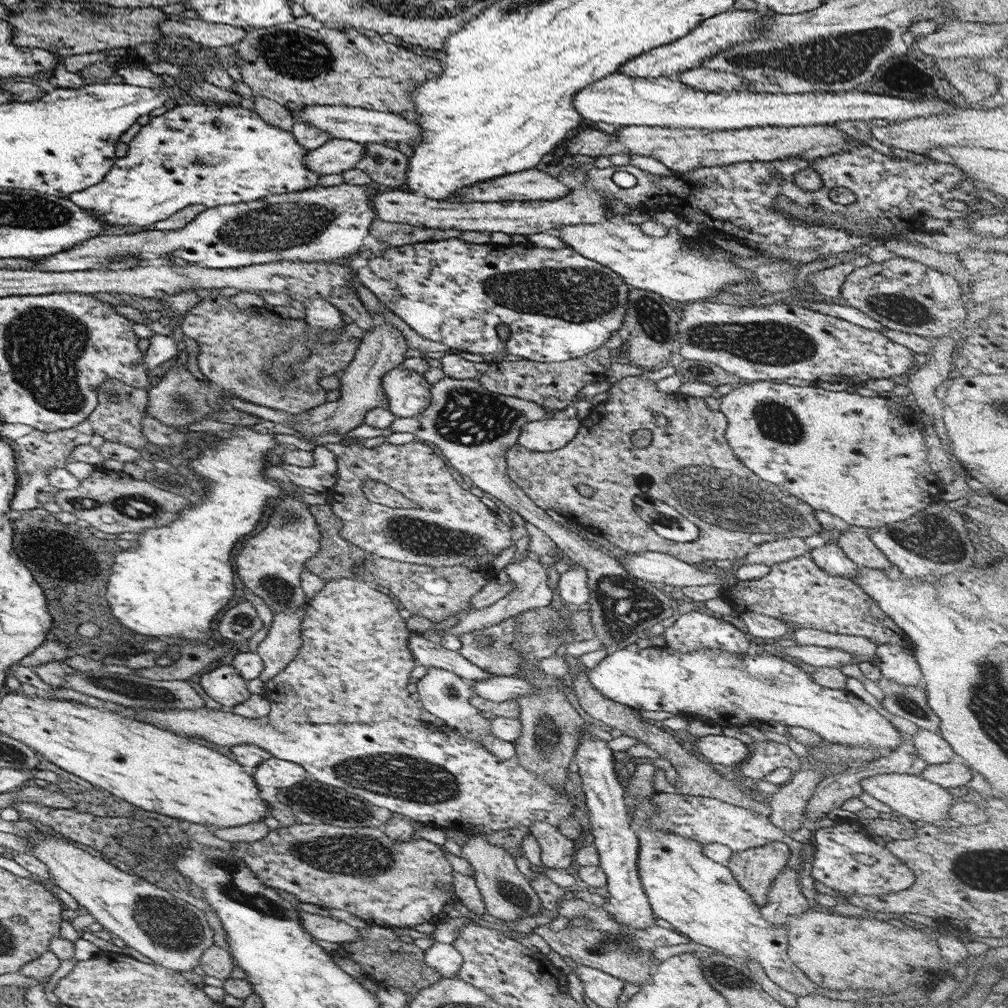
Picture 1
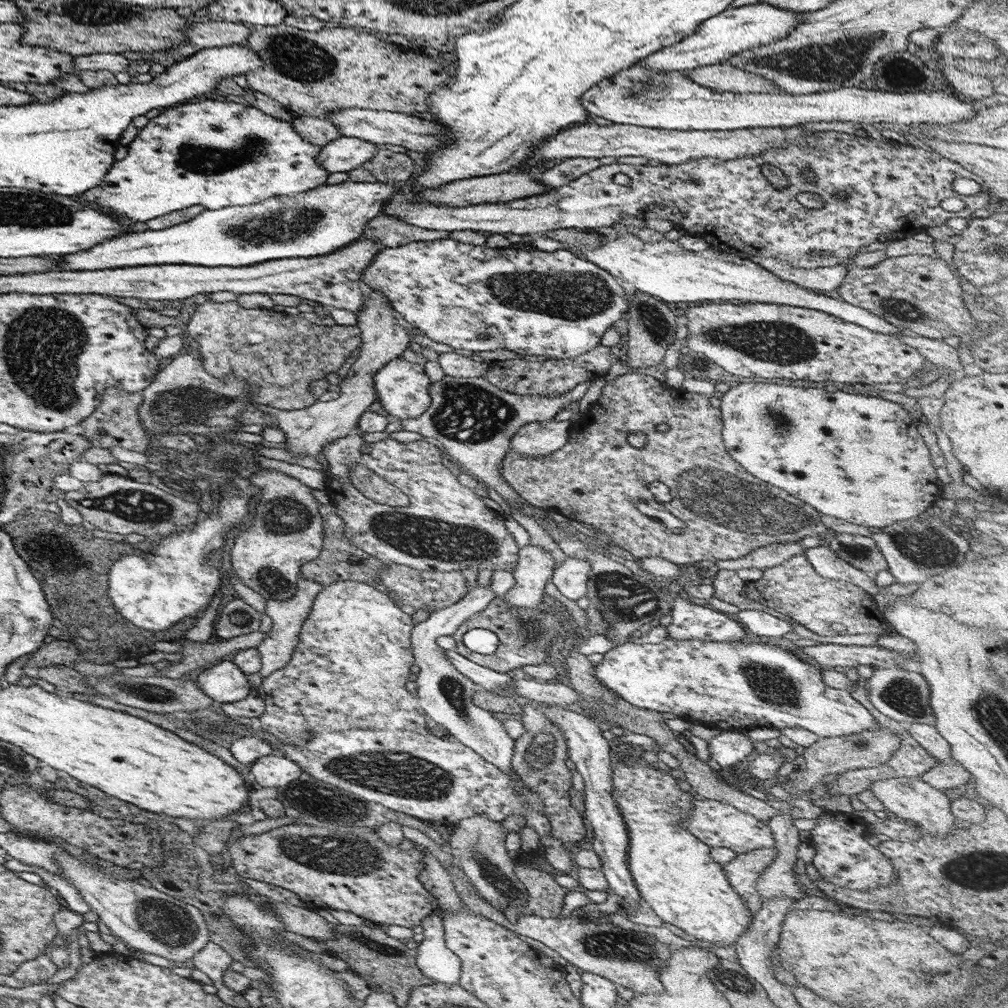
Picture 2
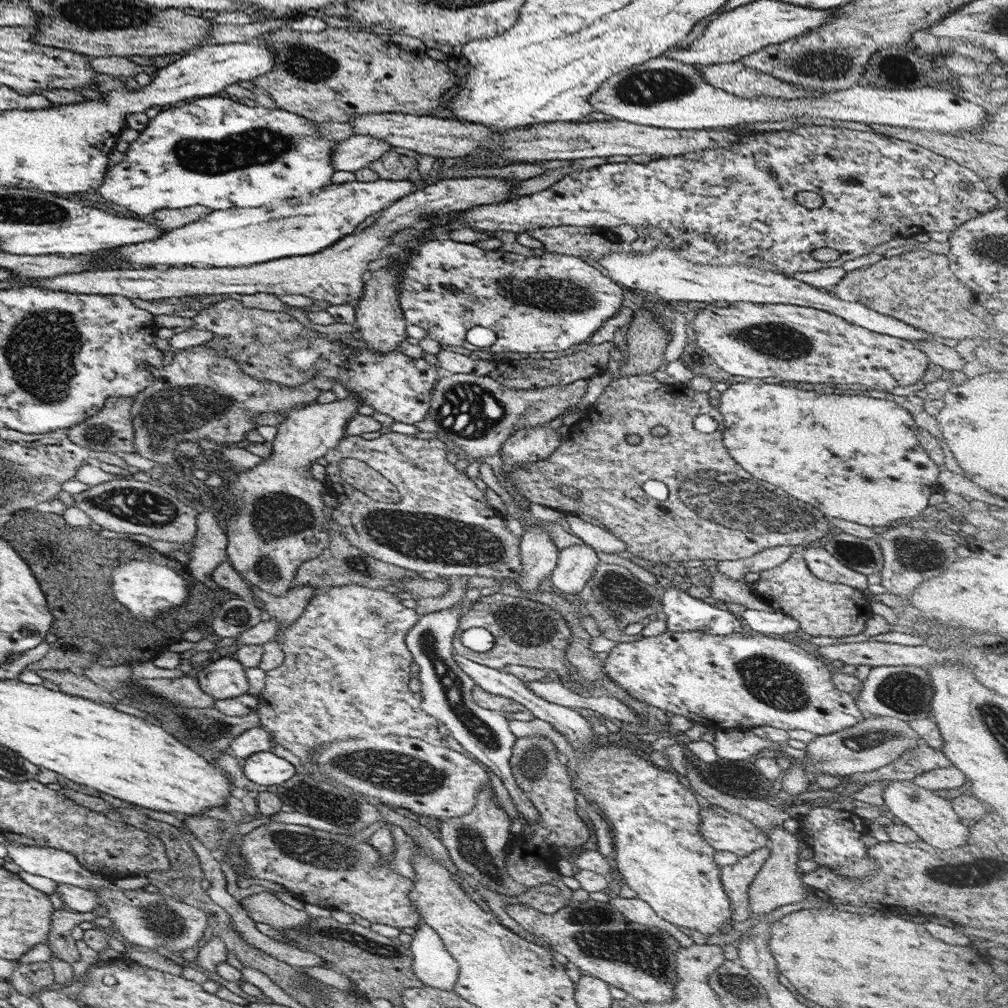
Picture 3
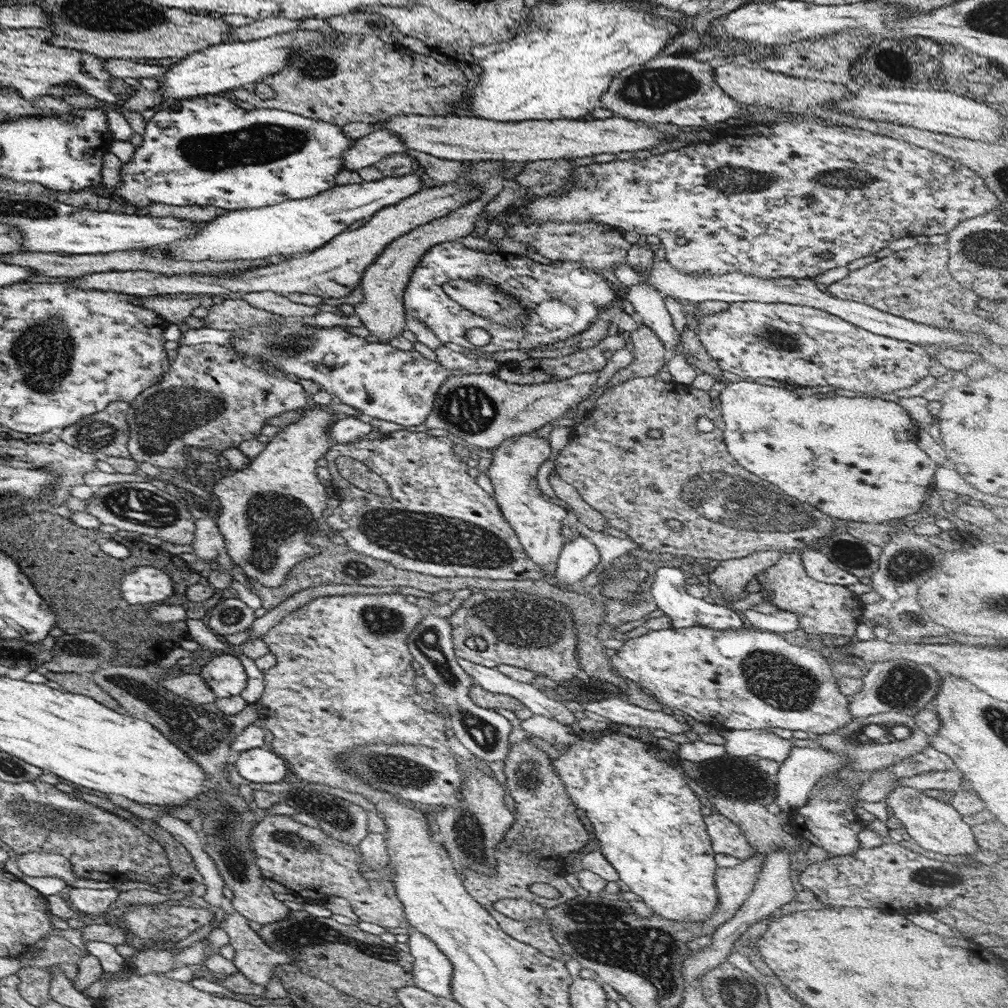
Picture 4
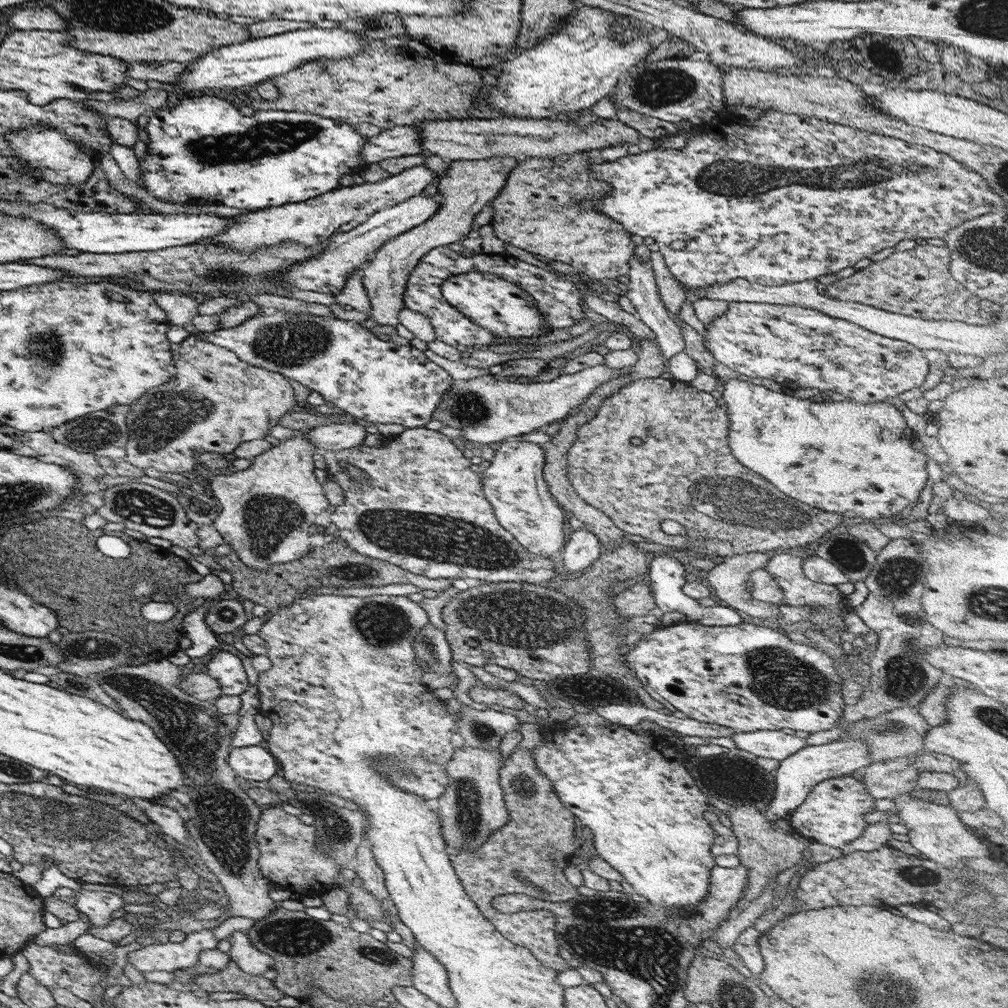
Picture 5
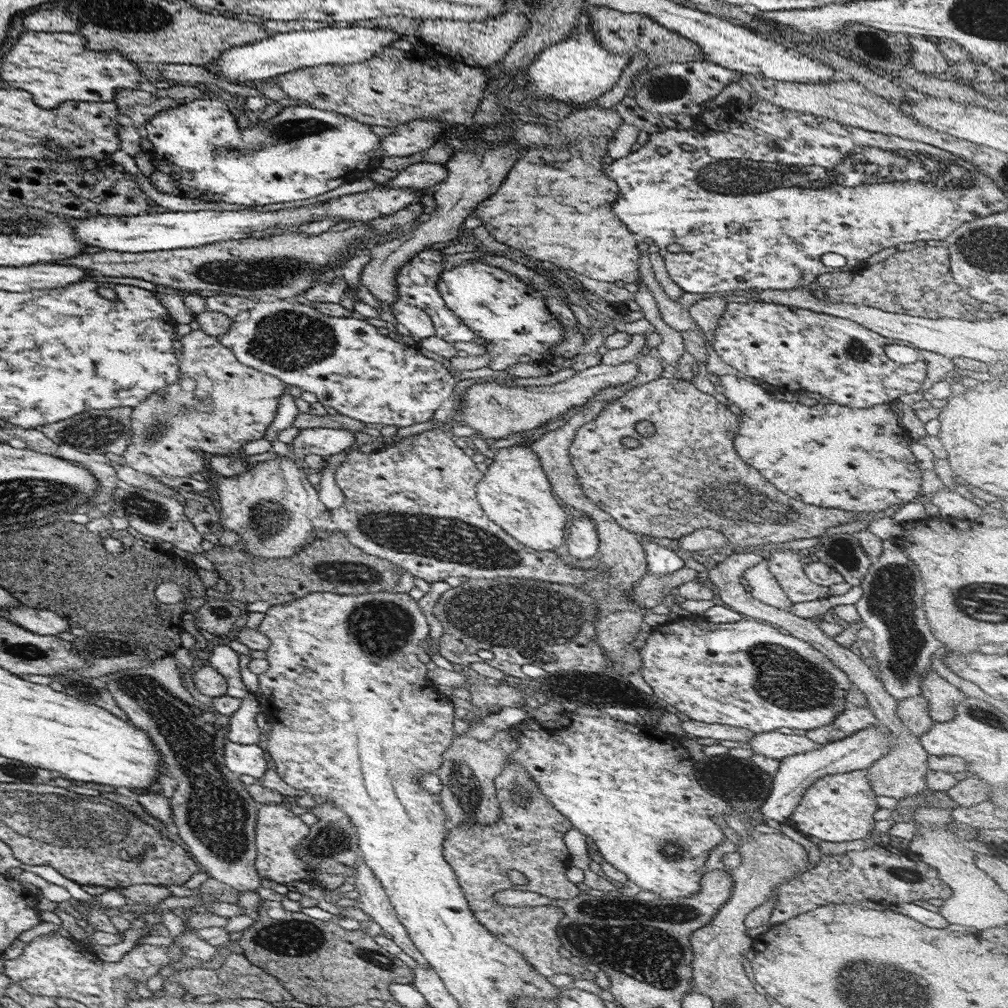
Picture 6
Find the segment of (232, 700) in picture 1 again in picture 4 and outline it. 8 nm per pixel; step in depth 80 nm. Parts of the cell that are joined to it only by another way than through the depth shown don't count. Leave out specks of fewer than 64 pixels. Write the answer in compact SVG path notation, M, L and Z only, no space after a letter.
M222 653L196 670L199 678L210 688L216 698L237 696L246 685L246 674L240 660Z

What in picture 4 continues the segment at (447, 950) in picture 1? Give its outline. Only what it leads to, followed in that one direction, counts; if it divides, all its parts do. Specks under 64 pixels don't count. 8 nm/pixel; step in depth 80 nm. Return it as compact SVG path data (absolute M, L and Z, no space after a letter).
M411 930L405 944L413 957L412 981L415 987L441 998L450 998L451 963L425 935Z

